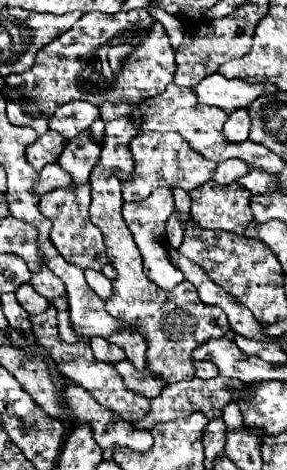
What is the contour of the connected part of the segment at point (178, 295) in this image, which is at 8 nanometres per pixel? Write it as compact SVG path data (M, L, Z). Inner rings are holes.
M103 103L101 119L105 121L105 139L101 159L91 171L91 223L101 229L107 255L117 271L117 281L113 281L115 295L107 301L107 311L135 327L135 331L139 331L139 335L147 341L147 369L167 387L177 381L193 379L191 351L211 337L223 337L229 323L227 315L219 307L203 305L199 301L197 291L189 281L183 281L171 291L159 291L159 287L145 277L141 253L121 217L123 181L117 177L117 173L131 175L133 171L129 143L141 131L141 111L137 103Z

